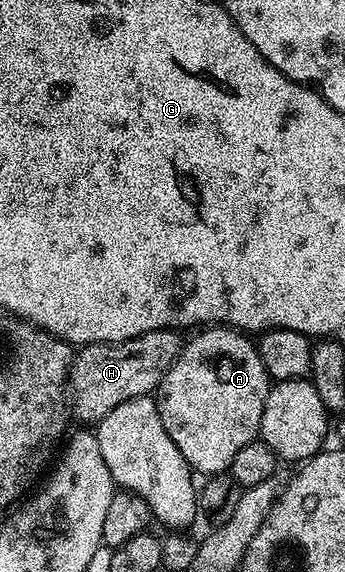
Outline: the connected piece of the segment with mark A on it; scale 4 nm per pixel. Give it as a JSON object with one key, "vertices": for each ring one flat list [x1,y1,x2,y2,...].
{"vertices":[[211,325,199,333,196,339,188,338,184,342,177,361,173,361,159,382,157,402,165,431,181,451,192,472,210,477,226,472,234,455,258,436,265,397,271,391,273,380,261,361,258,346,252,340,250,343,247,340,250,338,244,332,227,325]]}

